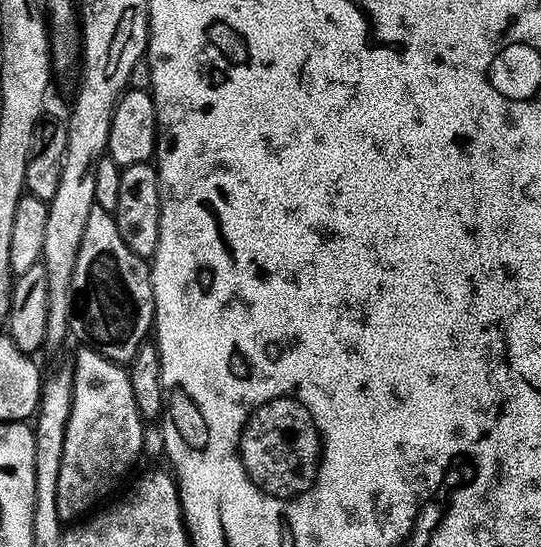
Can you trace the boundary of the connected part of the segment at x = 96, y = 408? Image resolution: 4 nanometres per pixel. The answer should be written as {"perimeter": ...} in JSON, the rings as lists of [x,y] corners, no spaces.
{"perimeter":[[[80,349],[80,352],[74,355],[74,364],[74,403],[66,429],[62,471],[58,477],[58,513],[61,520],[68,525],[75,524],[89,513],[95,512],[103,499],[113,498],[111,495],[115,493],[116,486],[127,477],[128,470],[139,461],[140,454],[144,451],[146,427],[145,420],[141,419],[138,405],[134,401],[134,385],[130,385],[130,377],[121,364],[111,363],[106,357],[91,349]]]}

